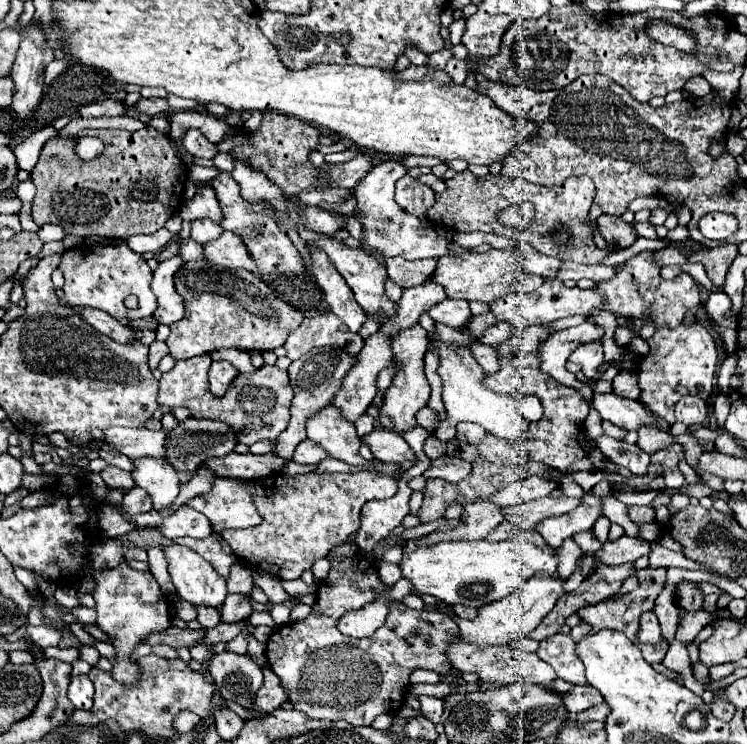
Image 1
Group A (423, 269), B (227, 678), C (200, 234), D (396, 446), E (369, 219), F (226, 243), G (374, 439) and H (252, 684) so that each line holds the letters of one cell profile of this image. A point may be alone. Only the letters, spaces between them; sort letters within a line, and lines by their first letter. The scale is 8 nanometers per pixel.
A
B H
C
D G
E
F

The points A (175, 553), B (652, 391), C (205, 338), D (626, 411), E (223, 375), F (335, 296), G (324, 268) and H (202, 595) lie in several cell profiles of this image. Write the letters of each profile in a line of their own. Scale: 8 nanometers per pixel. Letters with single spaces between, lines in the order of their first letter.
A H
B
C
D
E
F G

